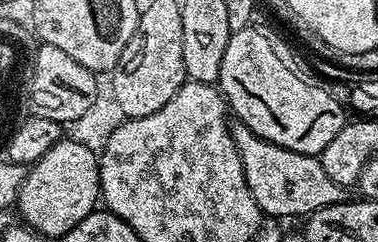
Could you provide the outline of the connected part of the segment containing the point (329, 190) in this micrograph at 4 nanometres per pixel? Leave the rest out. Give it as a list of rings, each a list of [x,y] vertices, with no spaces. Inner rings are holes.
[[[238,121],[233,122],[230,128],[234,145],[242,157],[246,185],[265,216],[307,217],[323,207],[345,202],[345,188],[330,181],[330,177],[326,177],[326,169],[322,169],[317,156],[294,153],[282,145],[274,145],[270,141],[260,139],[250,129],[246,129],[246,125]]]

